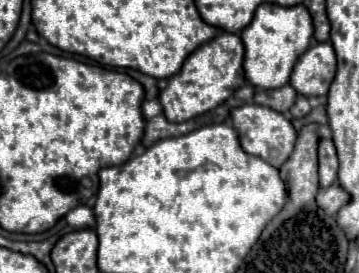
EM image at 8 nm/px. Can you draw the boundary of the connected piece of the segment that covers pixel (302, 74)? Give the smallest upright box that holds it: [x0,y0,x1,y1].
[290,42,336,96]

